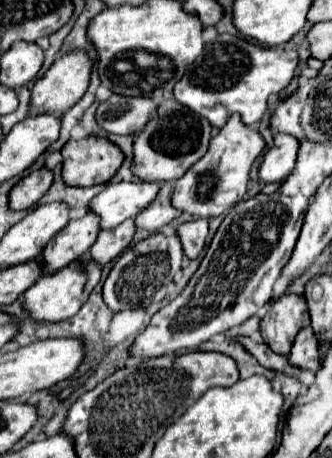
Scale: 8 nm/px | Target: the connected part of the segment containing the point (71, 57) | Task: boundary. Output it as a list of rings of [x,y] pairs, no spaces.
[[[69,50],[63,58],[57,58],[53,62],[53,66],[45,72],[43,78],[39,78],[35,82],[33,96],[31,96],[31,110],[35,110],[35,114],[67,112],[87,92],[91,70],[93,70],[93,60],[89,58],[89,54],[85,50]]]

